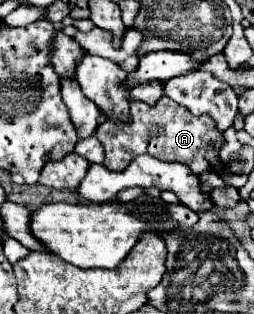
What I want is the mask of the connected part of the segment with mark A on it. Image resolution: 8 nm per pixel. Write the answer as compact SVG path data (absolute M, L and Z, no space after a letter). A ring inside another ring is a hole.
M163 95L159 103L155 103L155 107L147 107L147 103L139 103L137 99L131 99L129 119L131 121L127 123L115 123L115 119L105 119L103 123L99 123L95 131L95 137L105 147L103 165L109 171L123 171L137 155L147 153L161 161L183 163L193 171L193 175L199 177L201 173L213 169L211 163L207 163L205 159L207 151L211 147L219 151L225 143L223 135L215 127L215 121L209 115L199 115L199 117L191 115L191 111L187 111L183 105L175 103L173 99L167 99L167 95Z

